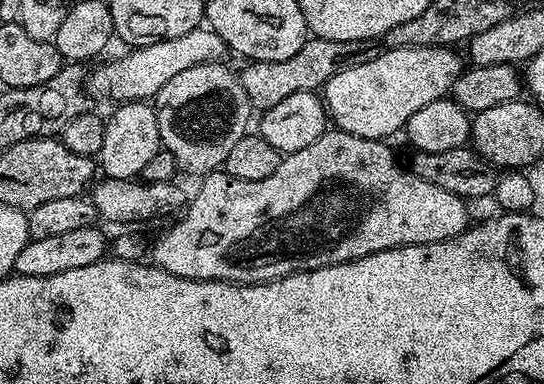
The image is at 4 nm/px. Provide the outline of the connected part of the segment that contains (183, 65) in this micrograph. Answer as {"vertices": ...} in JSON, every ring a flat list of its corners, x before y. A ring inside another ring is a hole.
{"vertices":[[207,25,190,29,190,33,182,33,182,37,158,39,154,43,146,43,135,49,128,49,125,55,96,67,86,79,86,87,93,96,100,99,113,99,113,104,138,103,155,100,156,94,170,81,170,77,178,77,185,69,194,69,194,65,218,63,229,54,227,45,218,37,218,33]]}

